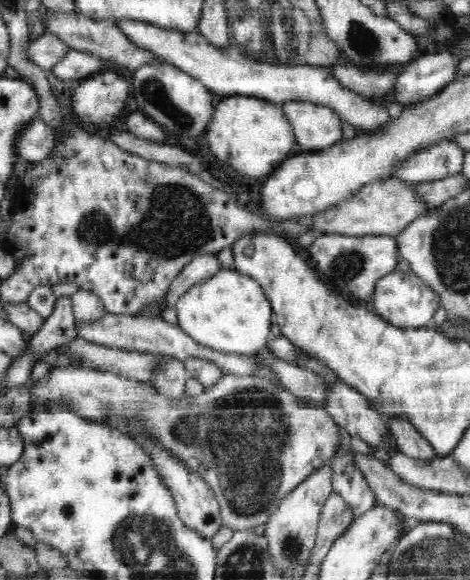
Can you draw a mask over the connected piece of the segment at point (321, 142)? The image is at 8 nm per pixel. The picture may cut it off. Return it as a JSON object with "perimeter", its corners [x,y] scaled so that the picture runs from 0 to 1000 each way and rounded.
{"perimeter":[[[611,174],[598,188],[643,257],[700,257],[728,241],[728,209],[698,183]]]}

